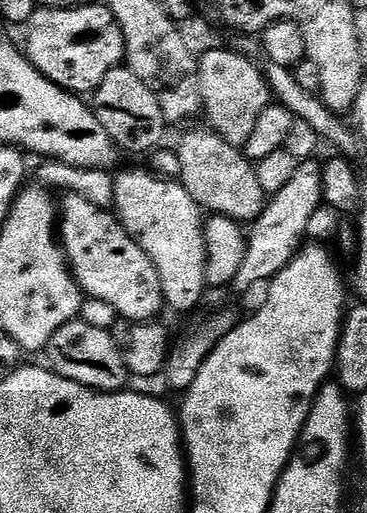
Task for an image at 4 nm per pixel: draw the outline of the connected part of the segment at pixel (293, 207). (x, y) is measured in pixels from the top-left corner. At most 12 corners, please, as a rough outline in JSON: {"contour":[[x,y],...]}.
{"contour":[[299,163],[247,231],[231,289],[271,282],[324,202],[322,166]]}

